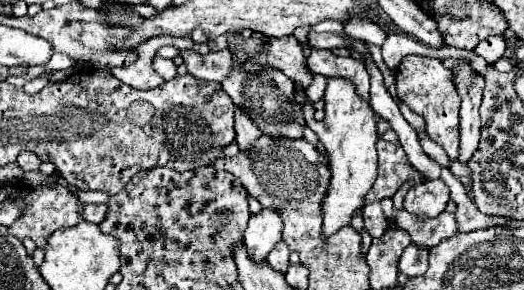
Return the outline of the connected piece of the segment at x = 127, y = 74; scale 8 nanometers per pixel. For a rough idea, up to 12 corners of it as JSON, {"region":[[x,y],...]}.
{"region":[[190,36],[150,38],[140,56],[124,68],[110,68],[112,76],[136,90],[162,86],[164,78],[152,68],[158,49],[193,48]]}

